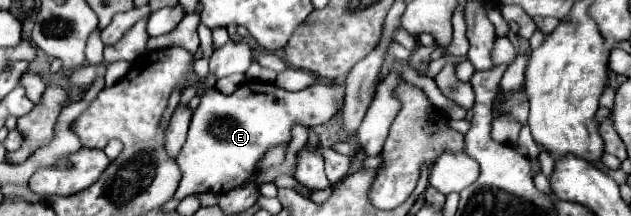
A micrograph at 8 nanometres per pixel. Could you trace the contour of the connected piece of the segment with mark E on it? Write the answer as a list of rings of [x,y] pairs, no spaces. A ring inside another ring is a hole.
[[[246,82],[228,96],[216,88],[208,90],[194,110],[186,142],[176,158],[182,180],[174,196],[182,200],[198,192],[226,194],[234,190],[252,174],[254,164],[268,148],[290,142],[290,130],[296,122],[304,126],[328,122],[344,102],[345,87],[345,83],[337,86],[314,84],[300,92],[288,92],[270,82],[252,82],[252,88]]]

